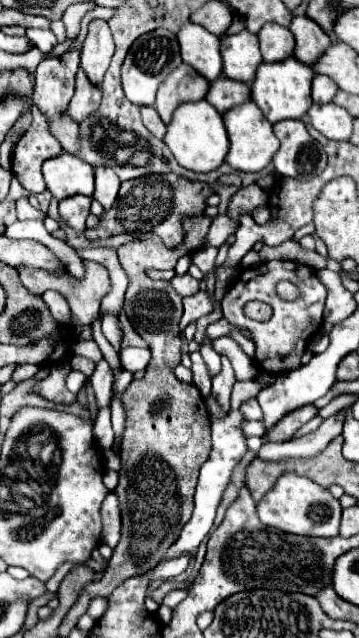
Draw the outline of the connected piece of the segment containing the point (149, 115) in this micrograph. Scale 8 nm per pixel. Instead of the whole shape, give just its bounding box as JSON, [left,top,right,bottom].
[141,106,167,138]

